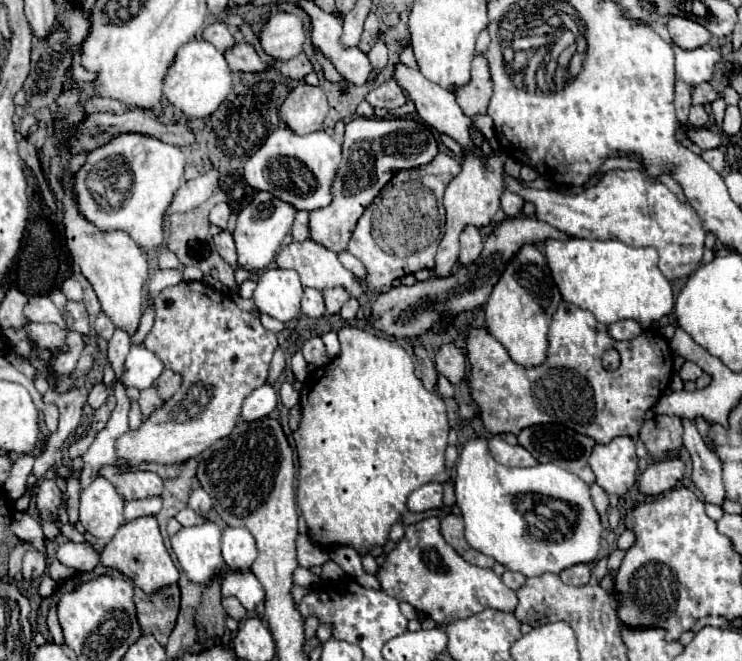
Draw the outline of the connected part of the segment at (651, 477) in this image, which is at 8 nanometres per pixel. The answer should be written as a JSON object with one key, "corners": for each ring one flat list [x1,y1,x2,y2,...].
{"corners":[[666,458,662,462,654,462,640,474,638,490,644,496,658,496,666,490,676,488,682,474,684,474,684,462,680,458]]}

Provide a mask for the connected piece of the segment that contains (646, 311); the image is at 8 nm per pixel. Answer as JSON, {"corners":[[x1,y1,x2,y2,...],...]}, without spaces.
{"corners":[[568,238,568,240,546,240,544,248,552,278,562,294,562,298,578,308,590,310,598,322,602,324,614,324,624,318,638,320,642,328,648,328,652,320,660,320,662,316,672,312,674,300,672,300,672,288,670,282,662,276,658,270,658,254,654,248,636,248,626,246,620,240,584,240,584,238]]}

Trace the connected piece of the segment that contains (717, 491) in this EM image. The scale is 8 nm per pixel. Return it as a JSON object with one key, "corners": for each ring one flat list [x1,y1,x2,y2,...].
{"corners":[[682,420,682,424,684,424,684,448,690,452,694,462,692,480,696,488,706,496,706,502,720,506,724,502,722,462,708,450,696,426,690,420]]}

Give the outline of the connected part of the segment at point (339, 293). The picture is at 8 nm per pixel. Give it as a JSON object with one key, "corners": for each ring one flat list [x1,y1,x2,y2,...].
{"corners":[[328,288,328,290,324,290,322,294,324,294,324,302,326,302,326,312,328,312,328,314,338,314,340,308,342,308,342,304,352,298,352,296,346,294,346,290,342,290,342,288]]}

